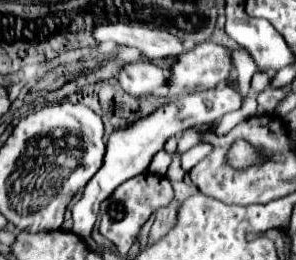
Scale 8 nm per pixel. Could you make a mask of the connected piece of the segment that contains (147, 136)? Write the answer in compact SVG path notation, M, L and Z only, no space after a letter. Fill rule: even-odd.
M219 83L213 89L207 91L199 91L193 95L183 95L173 99L171 103L157 107L153 113L143 115L131 123L127 123L121 129L115 129L107 141L107 153L103 159L103 167L91 177L91 181L87 183L83 195L79 197L79 201L73 203L71 207L71 215L73 215L73 233L77 233L79 237L89 237L93 231L93 225L97 221L97 213L99 213L99 205L101 201L105 201L107 197L111 197L111 193L125 183L127 179L139 175L141 171L145 171L153 159L153 155L163 149L165 141L181 131L187 131L191 127L199 127L205 123L213 123L219 121L225 113L229 111L237 111L241 107L241 95L229 87Z

